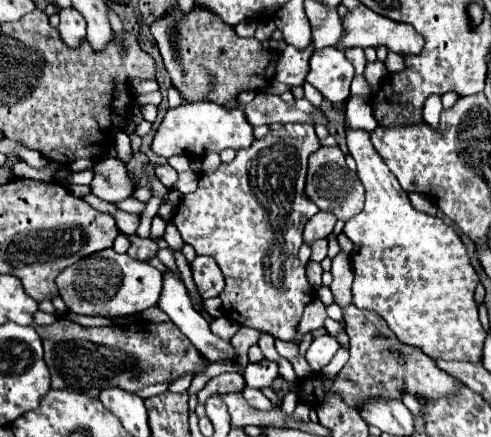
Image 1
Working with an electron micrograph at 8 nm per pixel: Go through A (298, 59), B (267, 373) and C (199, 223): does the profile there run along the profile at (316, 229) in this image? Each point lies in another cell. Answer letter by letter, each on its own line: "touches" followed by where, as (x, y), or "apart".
A: apart
B: apart
C: touches (305, 225)

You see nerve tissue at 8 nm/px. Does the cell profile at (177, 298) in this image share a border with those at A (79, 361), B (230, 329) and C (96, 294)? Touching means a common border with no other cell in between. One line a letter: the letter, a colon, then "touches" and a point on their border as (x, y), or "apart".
A: touches (190, 341)
B: touches (216, 334)
C: touches (161, 288)

